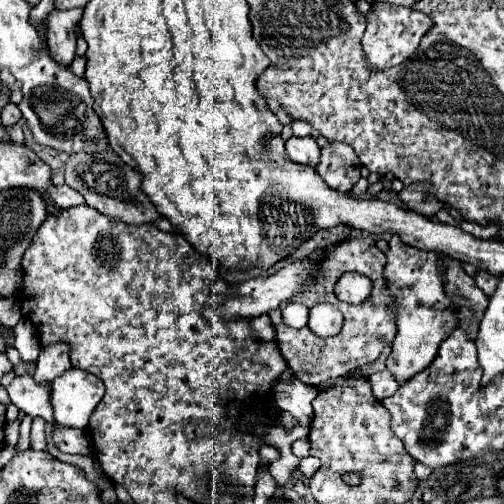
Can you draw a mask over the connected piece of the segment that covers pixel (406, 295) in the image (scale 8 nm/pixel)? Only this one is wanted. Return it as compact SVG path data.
M392 236L388 242L384 280L388 294L394 298L396 312L396 338L386 360L386 368L398 384L406 384L410 376L416 376L422 368L430 366L438 352L438 344L452 332L452 328L458 328L458 316L454 312L456 304L444 290L446 278L440 256L408 246L400 240L400 236Z

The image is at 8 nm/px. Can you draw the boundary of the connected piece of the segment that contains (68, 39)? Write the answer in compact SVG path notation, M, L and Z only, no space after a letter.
M54 10L48 16L48 46L50 54L58 64L70 66L76 56L76 36L74 24L80 20L80 10Z

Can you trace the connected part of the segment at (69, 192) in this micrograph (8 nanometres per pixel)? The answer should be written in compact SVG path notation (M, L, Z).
M50 184L46 194L50 196L50 202L58 204L58 208L72 208L72 206L84 204L84 198L78 192L74 192L70 186L66 186L66 184L62 184L62 186Z

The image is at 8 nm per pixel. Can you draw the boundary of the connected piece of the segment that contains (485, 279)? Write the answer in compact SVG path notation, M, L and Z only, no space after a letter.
M480 270L480 272L478 272L478 276L476 276L476 284L478 284L478 288L480 288L486 296L492 296L492 294L494 294L494 290L496 290L498 278L496 278L496 276L492 276L492 274L490 274L490 272L486 272L486 270Z

